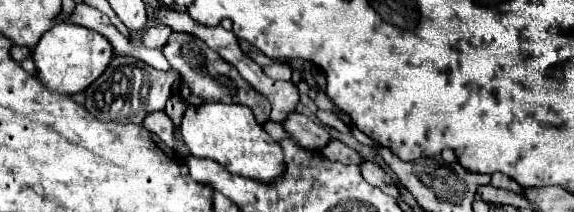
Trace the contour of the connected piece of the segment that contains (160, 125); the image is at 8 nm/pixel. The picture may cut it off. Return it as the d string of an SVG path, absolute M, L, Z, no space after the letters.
M165 111L153 113L145 119L143 123L151 133L155 133L159 139L163 139L163 143L171 149L175 149L175 139L173 139L173 121Z

